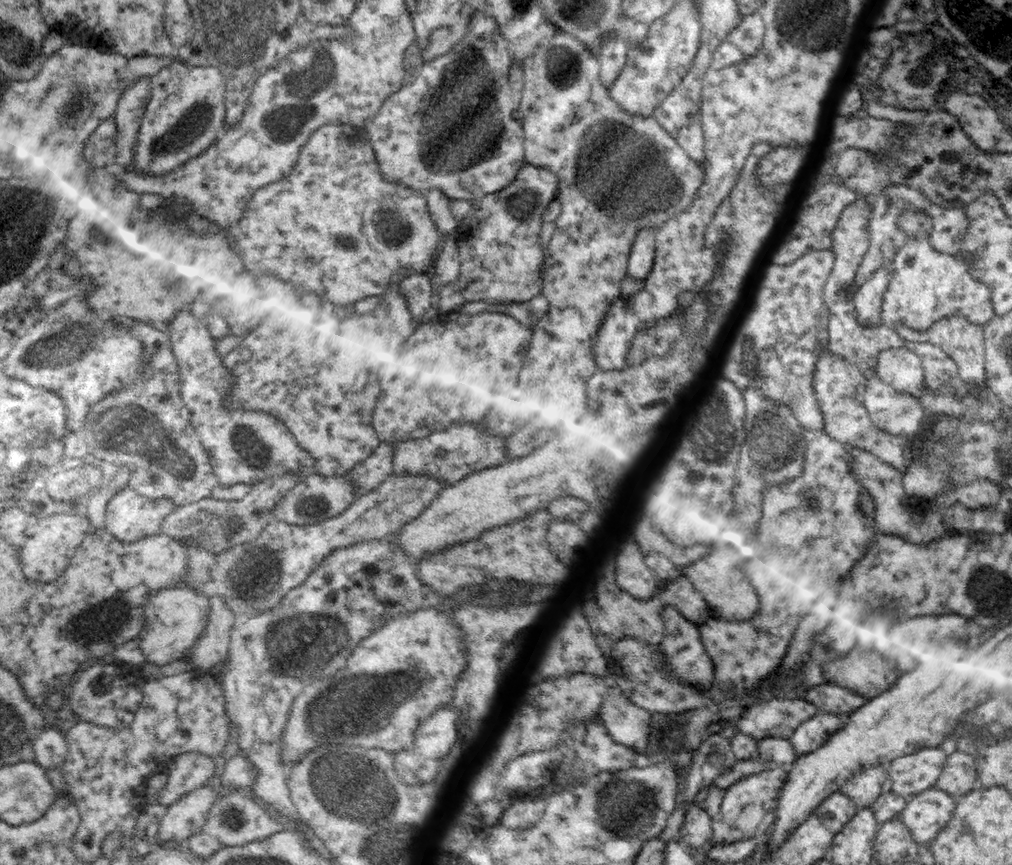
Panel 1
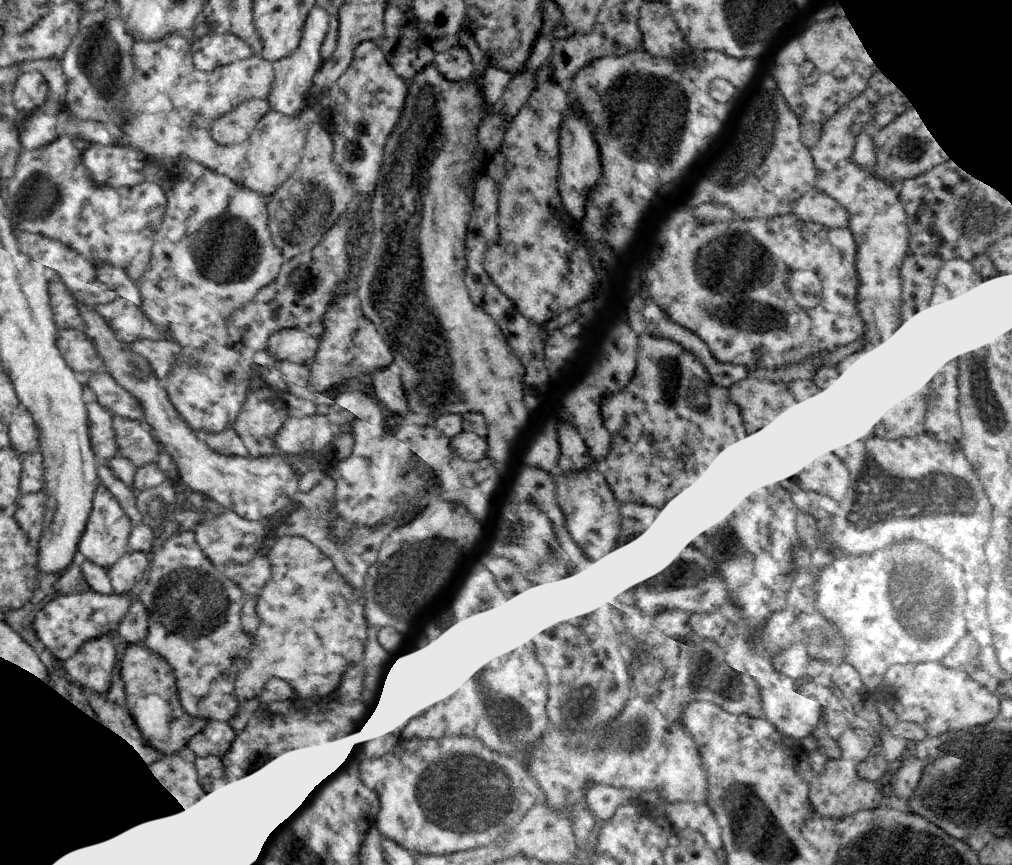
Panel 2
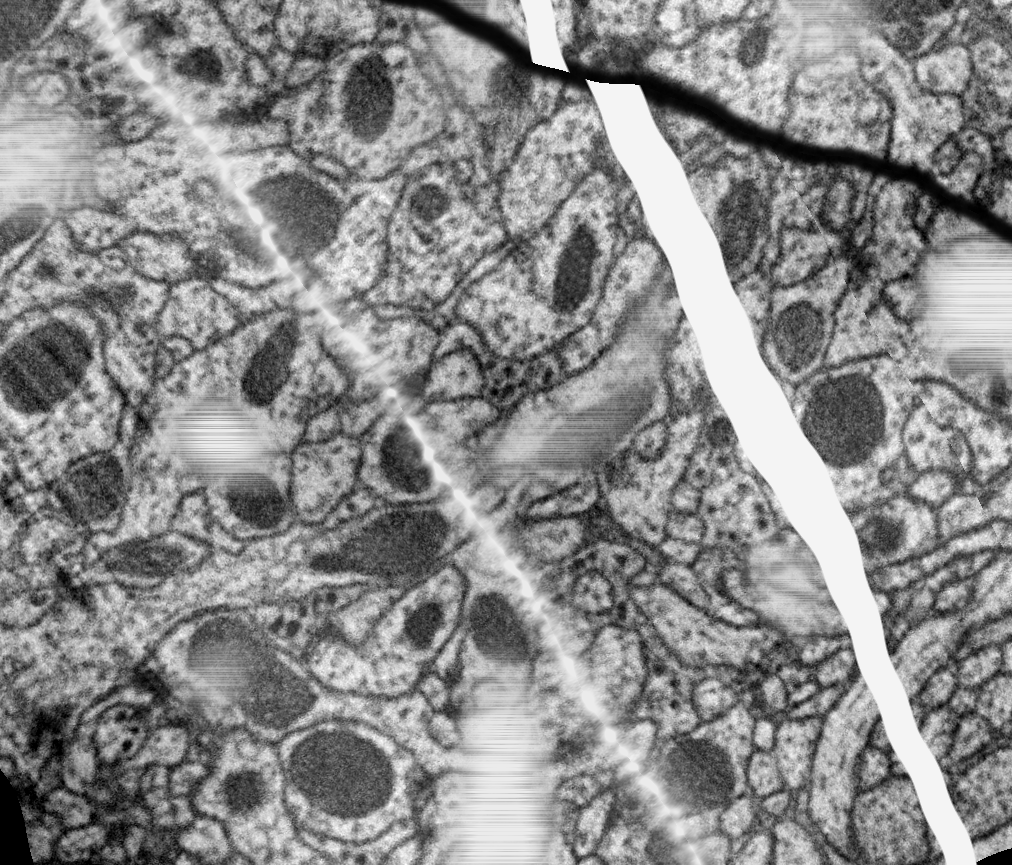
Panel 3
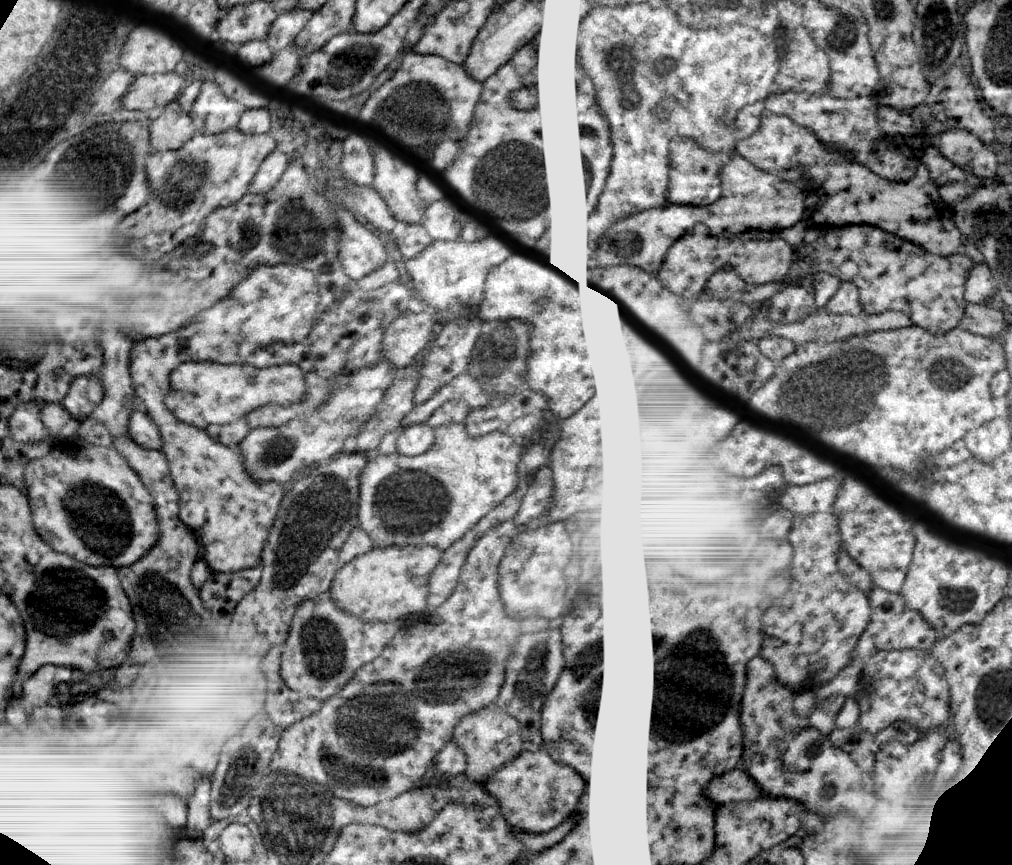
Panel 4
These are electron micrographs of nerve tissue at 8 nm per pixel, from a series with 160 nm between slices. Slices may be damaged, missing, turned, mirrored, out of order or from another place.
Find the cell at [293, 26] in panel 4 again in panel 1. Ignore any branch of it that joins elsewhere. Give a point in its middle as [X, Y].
[863, 788]

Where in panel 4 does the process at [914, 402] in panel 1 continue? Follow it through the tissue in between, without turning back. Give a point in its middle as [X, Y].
[696, 179]

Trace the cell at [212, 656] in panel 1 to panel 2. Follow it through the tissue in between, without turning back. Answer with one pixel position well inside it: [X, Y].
[707, 672]

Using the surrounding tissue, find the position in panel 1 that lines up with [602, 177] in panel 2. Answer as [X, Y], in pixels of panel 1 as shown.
[609, 234]

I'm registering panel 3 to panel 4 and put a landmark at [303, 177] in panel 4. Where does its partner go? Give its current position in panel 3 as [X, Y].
[717, 664]

